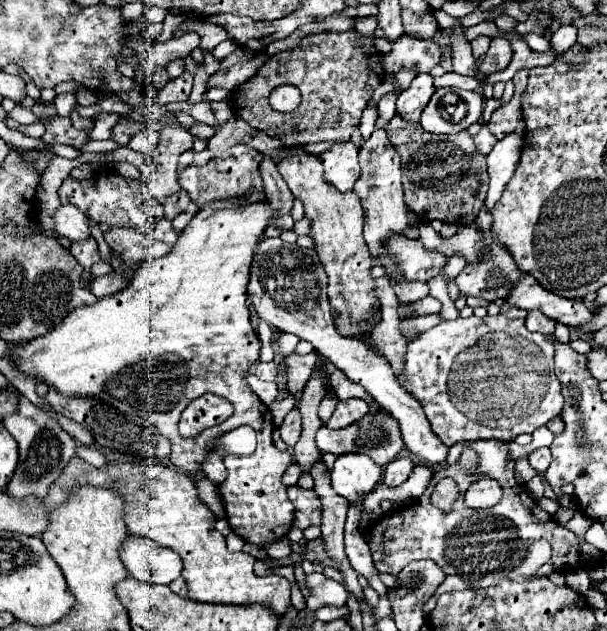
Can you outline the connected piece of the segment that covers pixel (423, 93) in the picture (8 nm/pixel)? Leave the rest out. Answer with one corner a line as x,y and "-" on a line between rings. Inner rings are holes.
418,73
412,81
412,85
402,91
398,95
396,101
396,111
406,119
406,121
420,121
420,113
426,107
426,103
430,101
432,93
434,93
434,85
432,85
432,75
428,73

